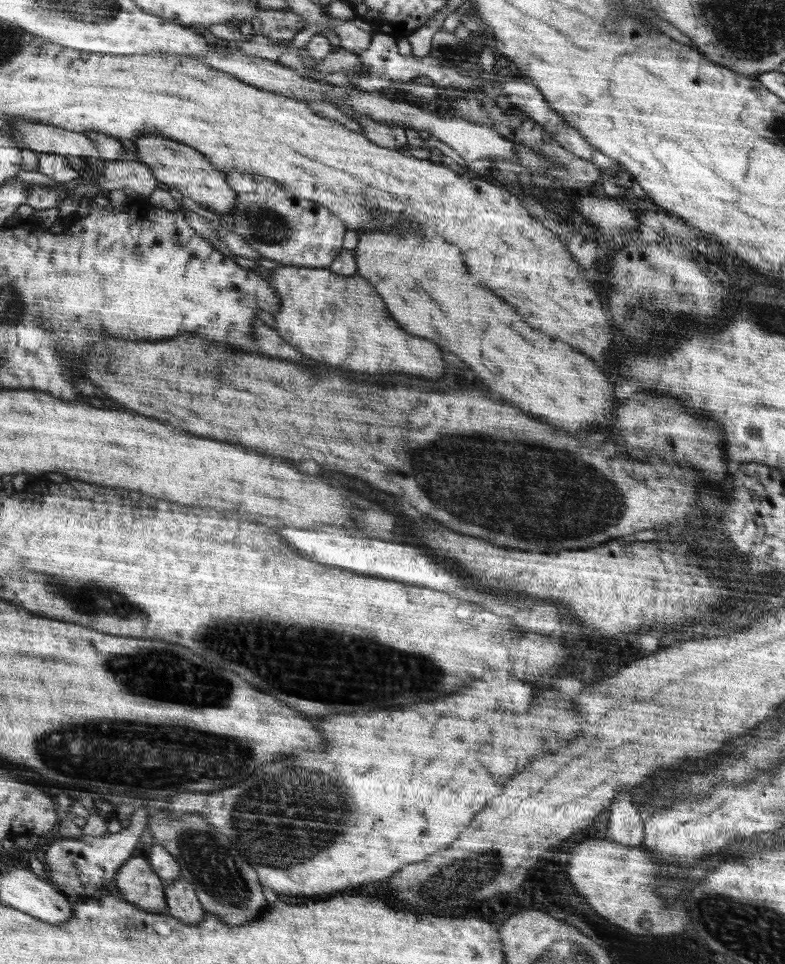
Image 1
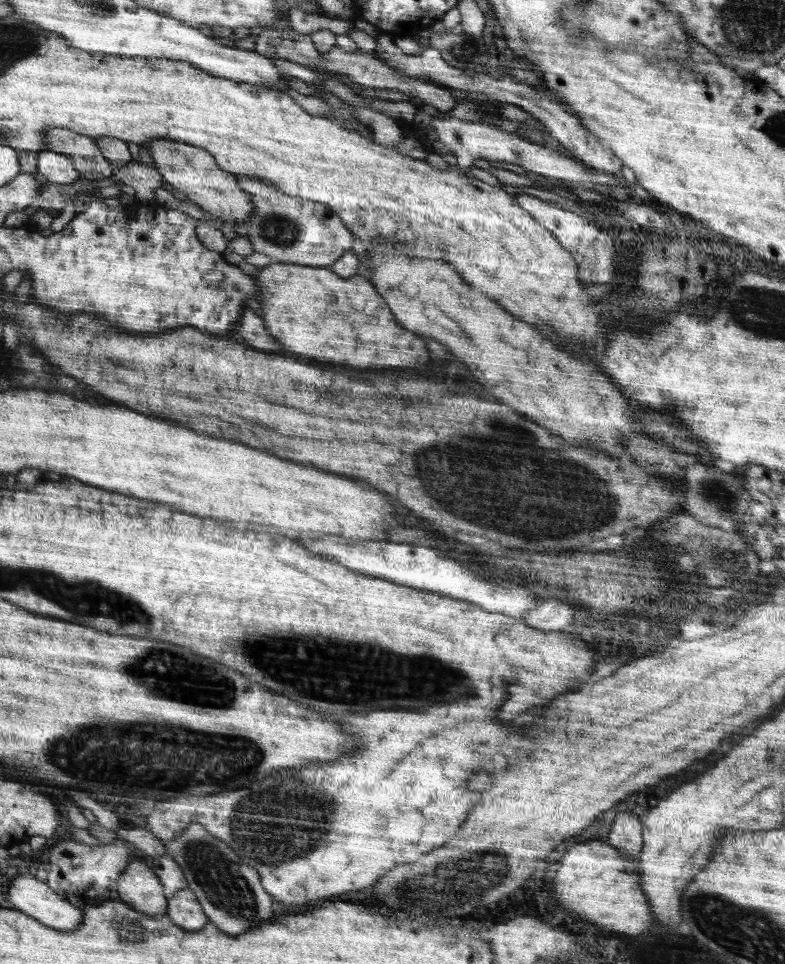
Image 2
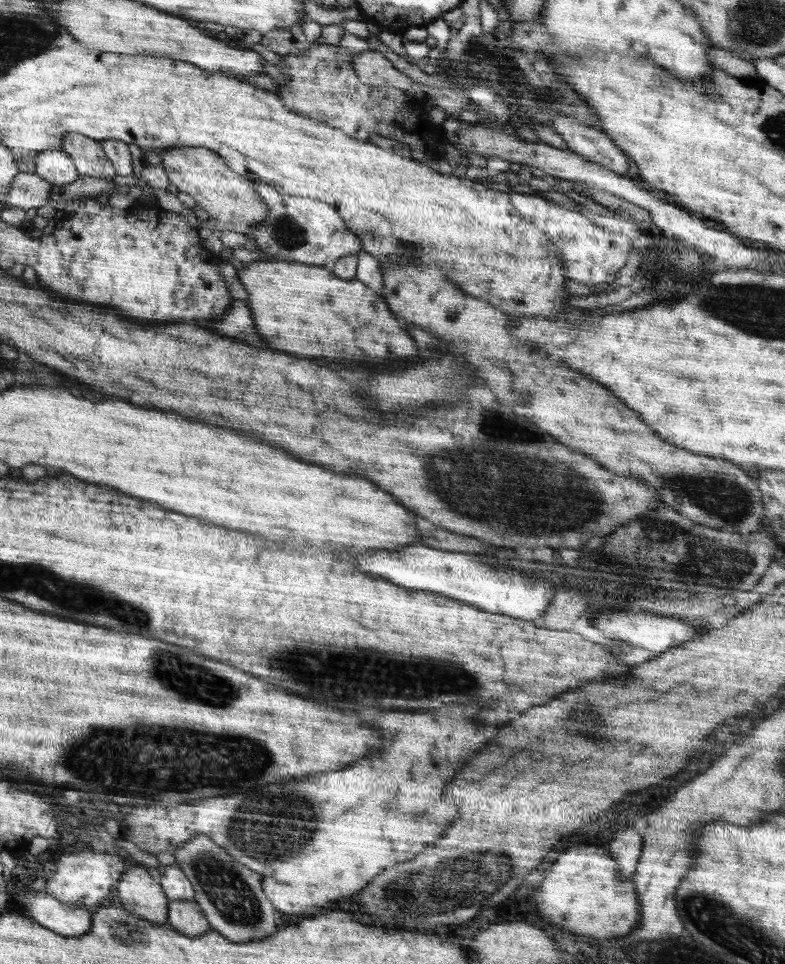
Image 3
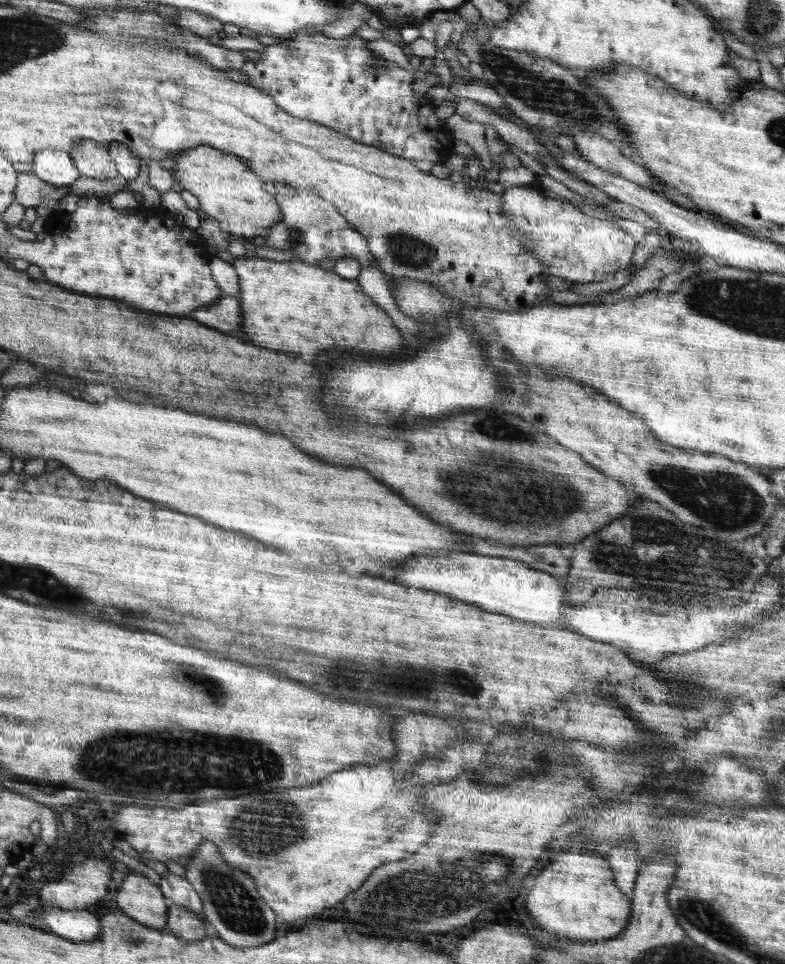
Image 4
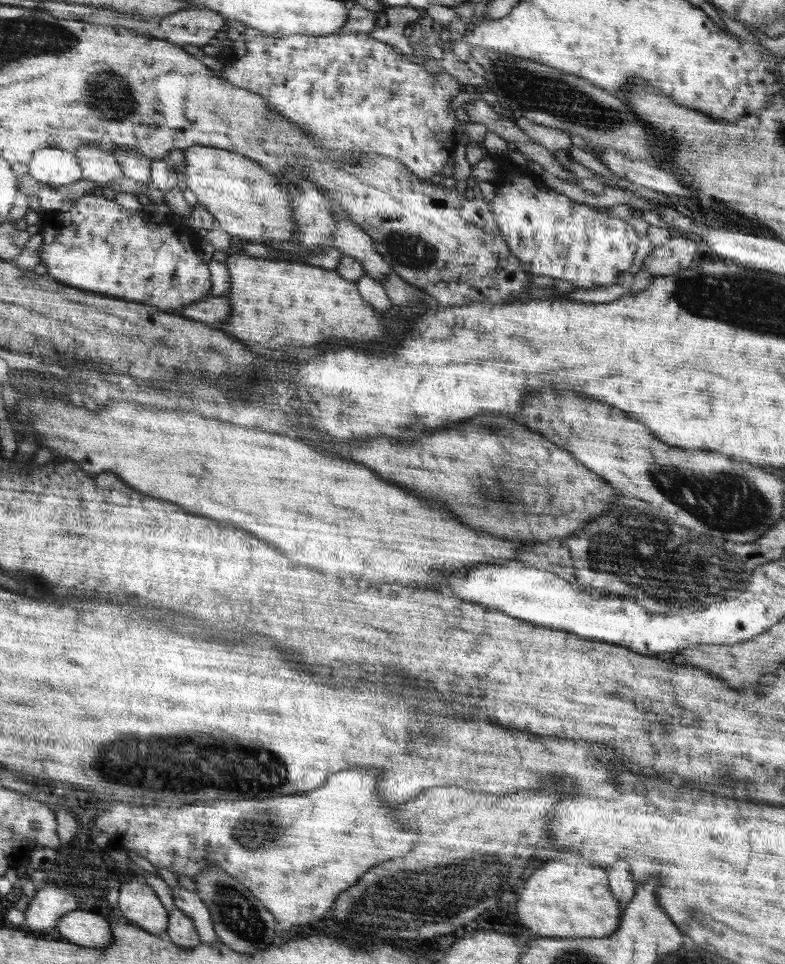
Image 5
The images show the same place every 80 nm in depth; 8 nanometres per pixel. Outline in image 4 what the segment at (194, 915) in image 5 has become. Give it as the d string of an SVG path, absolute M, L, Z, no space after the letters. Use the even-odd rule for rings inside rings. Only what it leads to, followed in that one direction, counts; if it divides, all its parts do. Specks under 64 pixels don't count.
M168 870L165 874L161 874L159 885L162 894L165 894L166 898L170 898L174 905L188 907L204 918L201 898L185 878L174 875L173 872Z

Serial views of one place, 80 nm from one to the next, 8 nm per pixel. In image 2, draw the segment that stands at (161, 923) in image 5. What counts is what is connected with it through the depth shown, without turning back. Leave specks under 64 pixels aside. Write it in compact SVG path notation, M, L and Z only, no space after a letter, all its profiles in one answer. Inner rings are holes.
M134 860L118 878L116 892L120 900L134 910L145 915L162 917L166 915L165 890L162 890L161 880L142 860Z

